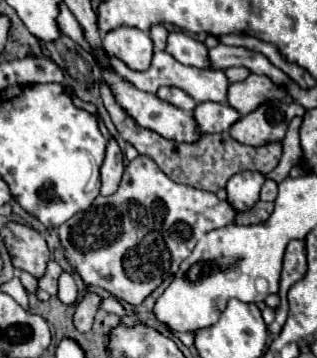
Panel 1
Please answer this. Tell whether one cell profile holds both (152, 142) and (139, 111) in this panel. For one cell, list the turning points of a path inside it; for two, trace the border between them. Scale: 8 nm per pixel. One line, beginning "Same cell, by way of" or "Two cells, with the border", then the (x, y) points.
Two cells, with the border (109, 86), (121, 108), (124, 108), (127, 114), (137, 124), (143, 126), (143, 128), (154, 130), (169, 140), (188, 143), (192, 141)

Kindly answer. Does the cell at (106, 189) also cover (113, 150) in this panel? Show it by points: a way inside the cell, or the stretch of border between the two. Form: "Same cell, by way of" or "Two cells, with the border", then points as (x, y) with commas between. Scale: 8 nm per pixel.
Same cell, by way of (107, 169)

